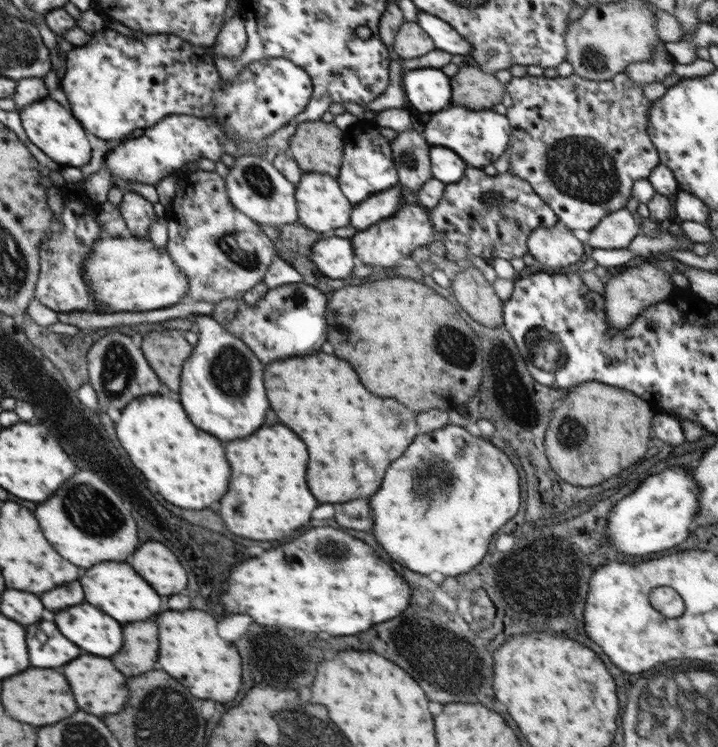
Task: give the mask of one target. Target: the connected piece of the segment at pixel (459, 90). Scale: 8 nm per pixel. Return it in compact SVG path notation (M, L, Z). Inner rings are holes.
M472 62L459 68L459 72L450 78L452 86L452 105L468 109L492 109L501 104L505 95L505 86L492 73Z

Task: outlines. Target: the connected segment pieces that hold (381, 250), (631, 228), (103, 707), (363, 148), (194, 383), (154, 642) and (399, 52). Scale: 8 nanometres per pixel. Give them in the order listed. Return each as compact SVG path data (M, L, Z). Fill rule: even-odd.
M403 201L392 216L377 222L366 230L357 231L351 238L357 261L362 260L366 265L372 265L374 268L382 266L390 272L400 264L400 258L406 254L410 255L416 248L426 246L432 241L434 241L434 229L428 210L418 202L408 203L407 201Z
M620 209L605 216L591 231L588 244L604 250L618 250L629 246L640 228L633 214Z
M84 654L78 656L78 660L66 664L62 672L66 672L66 680L70 680L70 688L74 688L74 696L78 696L78 704L82 704L84 712L94 712L96 716L100 716L100 714L116 714L124 708L128 700L126 678L112 666L108 658Z
M358 119L344 130L345 148L343 164L337 176L338 184L344 196L350 200L352 206L364 201L370 195L382 192L394 184L399 184L399 176L394 165L390 141L386 139L374 122Z
M194 314L192 317L199 326L200 340L185 360L181 372L180 402L186 414L194 426L222 440L256 432L258 426L264 424L264 416L268 412L268 398L262 384L262 361L242 340L228 332L210 315ZM214 406L218 406L220 412L212 412ZM226 424L238 428L228 428Z
M154 620L126 624L126 648L122 648L122 652L110 660L114 660L114 664L126 672L126 676L152 670L158 660L158 628Z
M405 20L396 34L391 52L394 58L408 62L435 49L434 42L423 32L416 21Z

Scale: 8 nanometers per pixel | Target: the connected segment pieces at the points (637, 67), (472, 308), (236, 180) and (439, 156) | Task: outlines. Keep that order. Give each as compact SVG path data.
M662 44L653 48L651 60L628 64L623 72L630 76L631 82L643 89L650 82L662 83L667 76L674 73L675 64L673 56L666 53Z
M468 267L458 272L452 279L452 295L456 297L458 306L468 312L469 316L480 324L490 328L496 328L504 322L502 316L501 299L498 298L493 284L490 283L476 267Z
M244 156L236 159L224 182L234 207L254 219L260 226L268 224L280 228L283 224L299 220L295 197L297 185L286 180L286 177L263 157Z
M430 147L432 176L446 184L455 183L464 176L468 166L464 160L446 147Z

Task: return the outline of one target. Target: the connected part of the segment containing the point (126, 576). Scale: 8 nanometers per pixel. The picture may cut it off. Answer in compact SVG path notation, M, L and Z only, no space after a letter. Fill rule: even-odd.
M124 562L98 564L98 568L86 570L80 582L84 586L86 602L94 604L96 608L102 608L102 612L110 612L114 620L122 620L122 622L146 620L148 616L158 614L162 606L160 596L150 588L150 584L146 584L146 580L142 580L142 576L138 576L138 572L134 572L134 568Z

